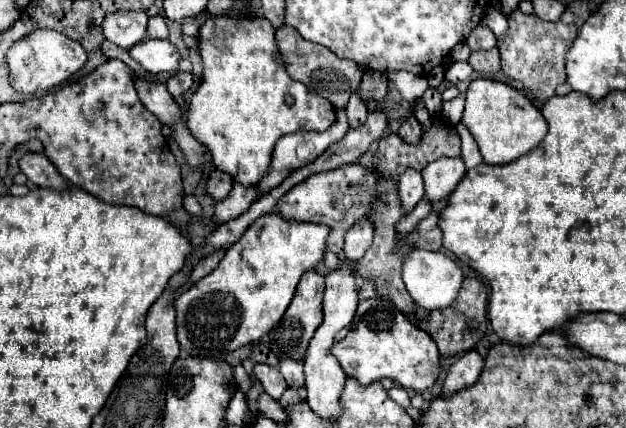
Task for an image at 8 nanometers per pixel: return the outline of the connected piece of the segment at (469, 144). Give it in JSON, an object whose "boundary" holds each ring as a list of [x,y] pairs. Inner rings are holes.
{"boundary":[[[462,122],[456,124],[456,130],[458,130],[460,138],[462,138],[462,160],[464,160],[466,168],[474,168],[474,166],[482,164],[482,154],[480,154],[480,150],[478,150],[476,140],[472,138],[470,130],[468,130]]]}

